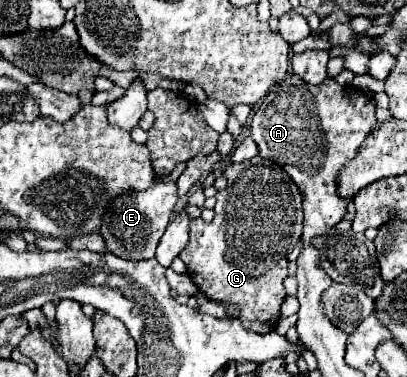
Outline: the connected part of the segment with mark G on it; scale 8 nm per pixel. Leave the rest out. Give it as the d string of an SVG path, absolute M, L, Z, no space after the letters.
M259 155L253 157L253 159L249 159L249 161L229 165L223 175L227 177L227 187L215 195L217 205L215 205L215 209L213 209L213 211L215 211L213 221L211 221L211 223L205 223L205 221L193 219L193 221L189 223L189 245L181 251L179 257L181 257L183 263L187 265L187 271L189 271L191 279L195 281L195 285L199 287L199 291L203 291L211 301L217 301L217 303L221 303L221 305L229 305L229 303L239 305L239 321L245 325L245 329L253 329L253 333L265 335L265 333L269 333L269 331L275 329L275 325L277 325L277 321L279 321L281 303L283 303L283 299L285 299L285 295L287 295L287 293L285 293L285 287L283 287L283 281L285 281L285 277L287 277L287 255L289 255L289 253L293 251L293 247L297 245L297 241L299 241L299 237L301 237L301 225L303 225L301 193L299 193L297 185L293 183L293 179L291 179L279 165L275 165L273 161L263 159L263 157L259 157Z

